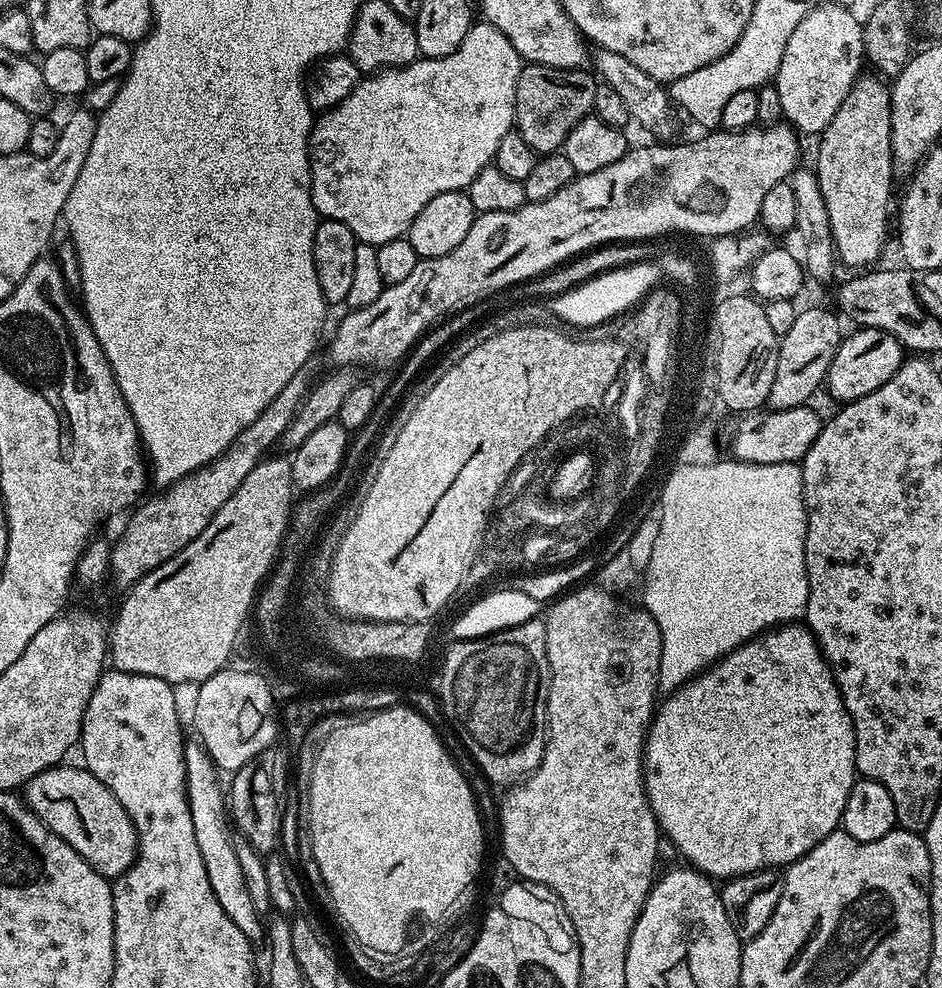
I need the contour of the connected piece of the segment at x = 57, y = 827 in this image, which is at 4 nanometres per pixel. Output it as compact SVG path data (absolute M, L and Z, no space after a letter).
M57 766L34 774L22 789L22 799L62 842L66 842L98 874L109 878L124 875L136 861L136 831L130 814L108 788L83 766Z

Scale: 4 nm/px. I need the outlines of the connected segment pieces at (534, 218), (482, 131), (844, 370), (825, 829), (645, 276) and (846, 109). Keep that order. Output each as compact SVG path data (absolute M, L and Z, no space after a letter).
M779 122L768 127L753 126L745 128L743 132L726 132L723 130L712 130L701 140L696 140L693 144L676 144L677 142L648 142L641 148L636 146L629 147L626 155L618 158L618 162L613 162L610 166L602 166L602 170L591 172L585 176L577 175L575 180L571 180L565 188L558 190L558 194L552 194L545 200L533 200L524 204L518 210L498 210L497 212L481 212L477 215L475 222L470 226L470 231L466 233L466 238L450 250L450 254L442 254L438 258L429 260L421 258L418 266L414 266L414 271L405 278L403 282L389 284L384 287L382 294L370 302L370 306L353 308L345 311L345 316L341 318L340 325L336 328L336 333L332 336L332 341L328 344L328 356L336 366L361 366L360 364L392 364L403 361L404 357L412 351L416 341L433 327L437 322L445 319L449 314L455 313L456 308L463 304L472 304L475 300L480 300L483 296L488 296L491 292L500 292L503 288L508 288L511 284L520 284L523 280L528 282L535 281L537 276L551 273L551 268L556 268L559 264L567 265L573 258L579 258L592 251L593 248L601 247L605 244L615 244L617 242L652 242L655 236L668 236L671 232L680 232L684 236L704 236L715 238L718 236L735 236L751 229L760 219L762 210L762 197L774 186L785 183L795 171L800 160L800 140L801 137L791 124Z
M476 22L466 34L466 38L462 38L462 46L454 50L454 54L446 54L442 58L418 58L404 68L385 68L379 74L361 79L360 85L352 91L350 98L323 113L312 126L312 137L308 140L308 146L312 153L312 201L317 213L323 219L337 220L350 226L361 244L379 246L407 237L409 226L414 222L414 218L418 218L418 214L422 214L422 206L426 206L430 198L447 192L467 190L476 175L495 161L503 136L514 128L516 91L521 67L522 59L506 35L490 23Z
M857 327L853 336L845 335L840 341L838 350L828 367L828 378L826 381L826 392L839 402L857 400L882 386L882 382L890 382L890 378L900 369L906 359L906 349L903 344L894 338L894 334L886 334L886 330L874 330L873 328Z
M800 622L781 624L778 628L760 633L753 640L746 641L741 648L735 648L730 655L717 660L711 668L704 669L675 692L665 695L653 715L652 724L648 727L648 738L644 742L644 789L661 833L666 837L667 843L669 840L688 859L685 861L691 867L720 882L763 868L780 870L805 856L811 848L818 846L818 842L822 842L822 838L841 827L846 802L857 779L852 716L842 702L836 679L832 677L828 661L816 645L816 639Z
M642 260L628 267L606 271L601 275L589 277L586 282L576 285L570 291L564 291L562 294L553 297L548 304L549 313L555 319L558 317L572 326L580 326L582 328L598 326L614 317L614 319L617 319L637 307L648 293L655 291L652 282L656 282L656 278L658 278L658 266L654 266L654 264L650 266L650 264L645 264Z
M860 74L856 78L856 81L853 82L853 88L847 94L846 98L843 99L842 106L835 111L834 118L830 119L830 124L819 134L818 141L820 141L820 149L816 152L816 164L814 163L818 186L821 187L822 198L825 199L826 211L830 218L830 230L833 232L833 246L836 248L839 263L843 267L845 264L846 267L852 268L848 270L864 270L877 263L875 260L883 254L884 239L888 236L888 207L891 204L893 207L894 204L894 196L892 200L892 172L894 173L892 162L892 93L889 85L879 75L871 75L866 76L866 74Z

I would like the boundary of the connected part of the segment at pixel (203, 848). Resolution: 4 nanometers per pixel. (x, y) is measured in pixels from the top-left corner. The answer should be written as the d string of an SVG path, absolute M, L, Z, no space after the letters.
M199 742L185 743L184 765L190 818L194 822L194 838L198 841L198 850L202 853L202 862L206 865L206 878L210 878L210 890L214 890L214 898L218 898L218 906L226 910L226 918L230 918L230 922L234 922L234 926L242 930L247 940L263 941L266 936L266 926L261 915L254 910L254 901L250 899L246 877L242 875L242 866L238 863L234 832L228 827L226 792L222 784L220 788L222 773L203 744Z

